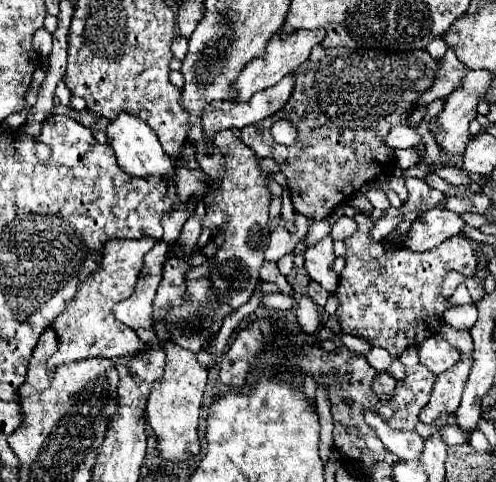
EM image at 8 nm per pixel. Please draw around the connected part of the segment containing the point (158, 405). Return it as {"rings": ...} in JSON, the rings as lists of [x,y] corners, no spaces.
{"rings":[[[172,340],[164,342],[164,350],[166,350],[164,378],[153,386],[147,401],[146,417],[152,426],[152,432],[158,438],[160,454],[170,460],[188,460],[200,450],[198,414],[208,380],[208,370],[198,364],[198,358],[192,350],[184,350]]]}

